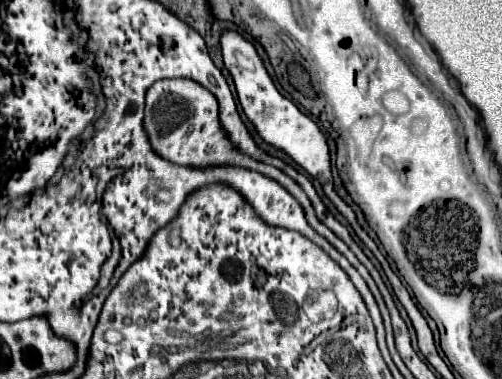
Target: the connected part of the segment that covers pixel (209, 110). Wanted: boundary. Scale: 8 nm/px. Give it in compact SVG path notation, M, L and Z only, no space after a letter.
M189 78L159 80L147 90L145 130L153 150L169 162L199 168L211 164L233 166L237 162L237 144L221 126L215 94Z

